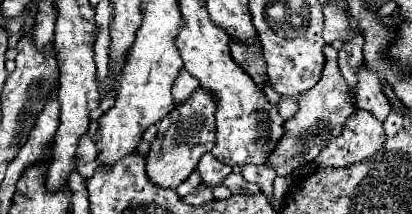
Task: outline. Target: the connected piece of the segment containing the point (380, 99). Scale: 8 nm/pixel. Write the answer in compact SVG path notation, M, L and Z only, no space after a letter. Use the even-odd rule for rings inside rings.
M361 67L359 71L359 85L357 85L357 107L373 113L377 121L385 121L391 113L391 105L387 97L381 91L381 83L377 79L377 73L369 71L367 67Z

